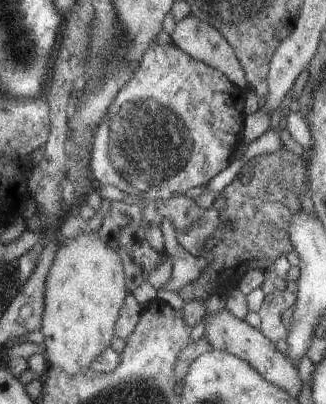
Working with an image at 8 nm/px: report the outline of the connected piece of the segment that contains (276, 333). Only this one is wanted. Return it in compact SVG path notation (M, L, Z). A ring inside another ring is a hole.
M274 289L272 292L265 294L264 300L262 300L262 304L256 312L258 318L260 318L258 330L273 343L286 340L287 331L282 326L282 312L290 308L295 300L296 295L286 289Z

